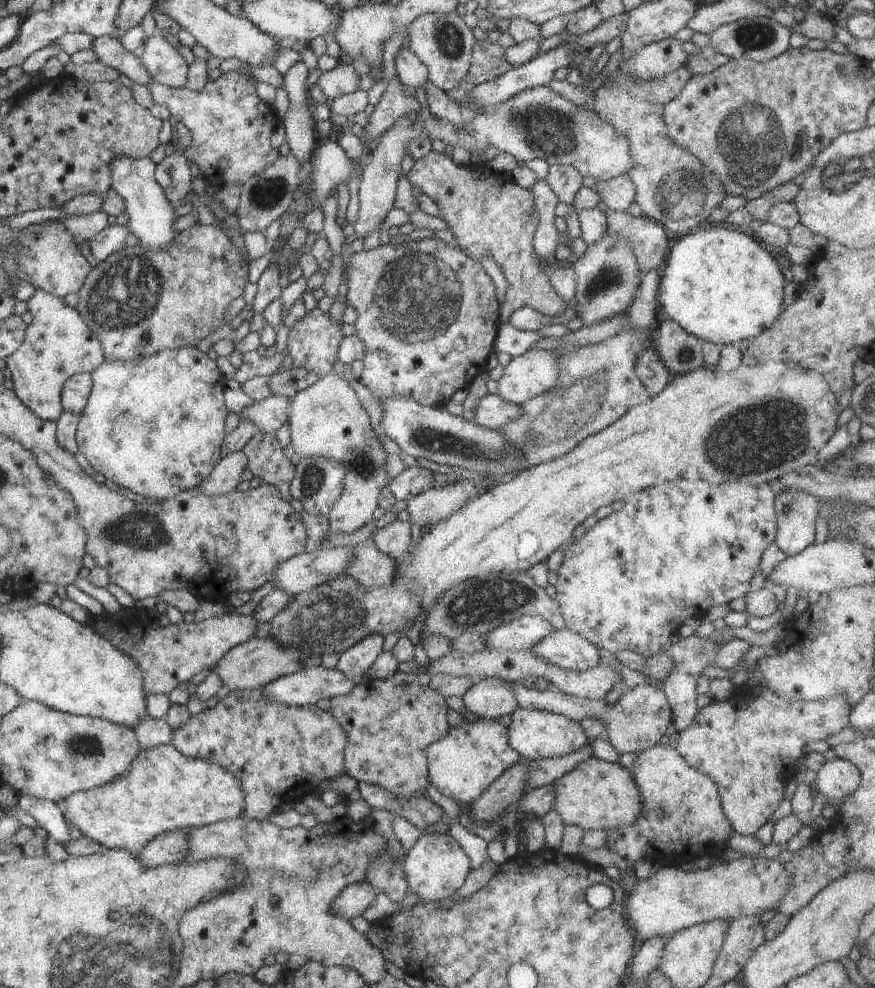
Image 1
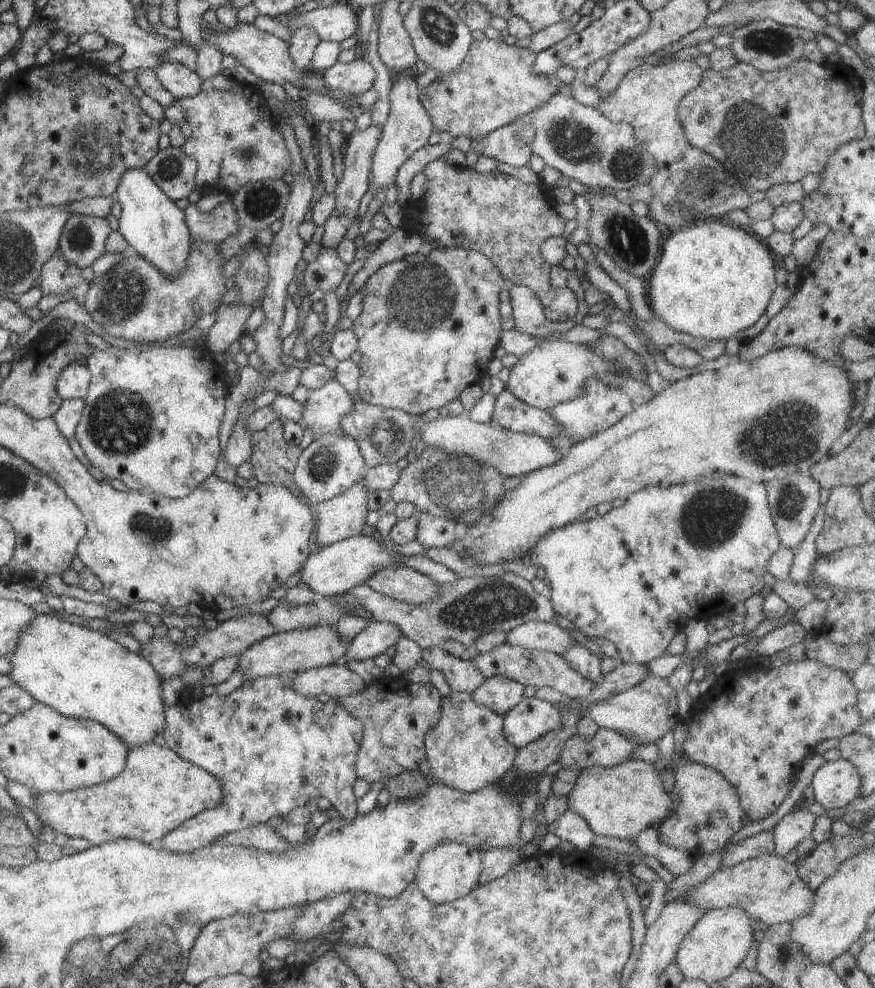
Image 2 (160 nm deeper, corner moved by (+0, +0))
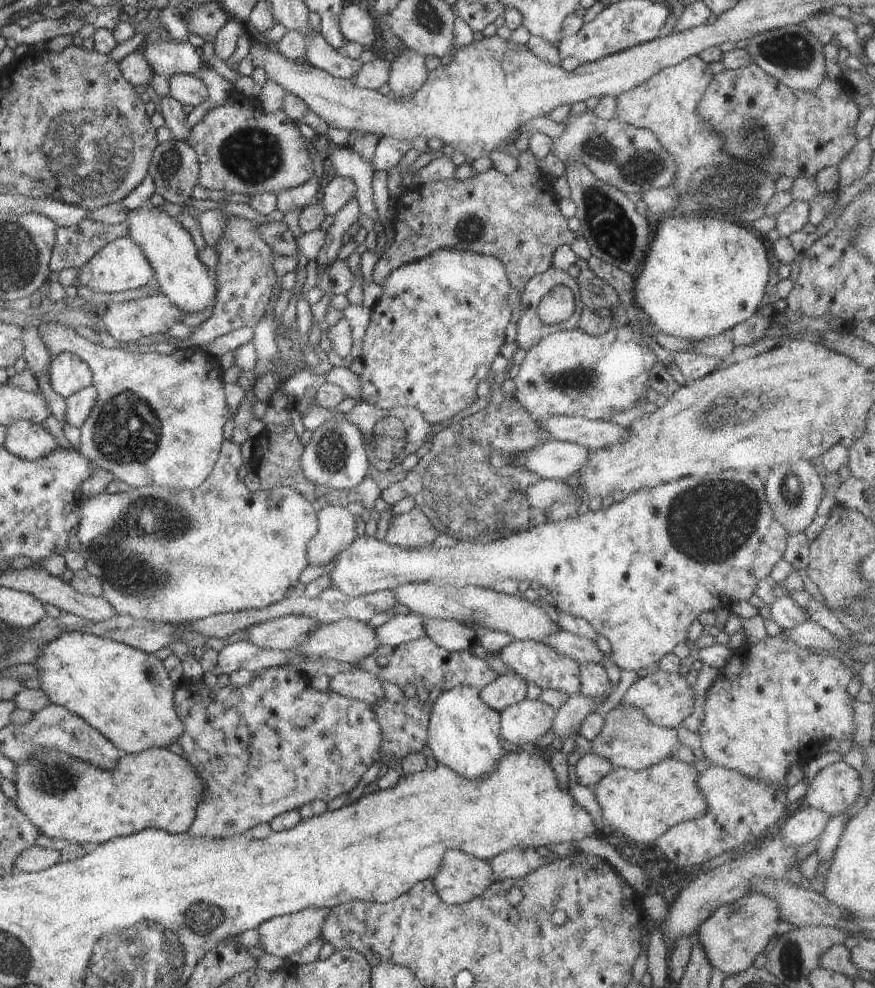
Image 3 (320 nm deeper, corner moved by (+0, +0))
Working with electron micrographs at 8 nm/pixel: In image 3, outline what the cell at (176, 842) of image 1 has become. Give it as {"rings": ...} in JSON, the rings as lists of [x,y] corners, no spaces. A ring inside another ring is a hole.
{"rings":[[[271,667],[262,669],[259,676],[253,678],[246,686],[240,686],[239,688],[233,685],[225,688],[216,685],[214,688],[210,688],[203,682],[202,678],[191,681],[186,677],[182,680],[182,684],[175,688],[174,712],[184,726],[182,736],[176,740],[176,743],[184,750],[186,760],[196,770],[197,776],[202,778],[204,789],[201,792],[200,802],[198,802],[196,817],[188,828],[187,834],[190,838],[212,838],[216,840],[244,835],[248,830],[254,829],[261,823],[269,824],[275,817],[301,808],[310,802],[322,801],[328,803],[342,794],[348,795],[360,782],[364,773],[378,760],[382,738],[379,722],[376,721],[370,705],[340,696],[340,694],[335,694],[330,689],[327,689],[326,692],[319,692],[309,682],[310,680],[304,675],[296,674],[288,668]]]}

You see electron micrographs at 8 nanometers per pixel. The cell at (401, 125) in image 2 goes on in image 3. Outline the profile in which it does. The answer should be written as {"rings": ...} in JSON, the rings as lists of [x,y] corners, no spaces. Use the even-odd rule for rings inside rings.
{"rings":[[[409,48],[392,60],[387,84],[396,99],[410,98],[422,88],[429,72],[424,61],[424,57]]]}

